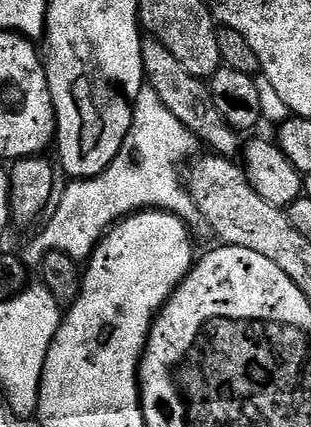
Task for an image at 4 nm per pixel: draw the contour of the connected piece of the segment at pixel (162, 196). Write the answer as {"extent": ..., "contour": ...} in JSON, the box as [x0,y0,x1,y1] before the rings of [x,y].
{"extent":[30,87,204,262],"contour":[[[142,87],[134,103],[132,126],[128,138],[124,138],[124,146],[120,146],[120,154],[116,154],[110,165],[96,177],[98,200],[92,201],[90,208],[69,208],[66,204],[58,209],[55,207],[50,225],[30,244],[31,258],[38,262],[47,252],[67,252],[73,260],[89,261],[103,236],[119,220],[143,210],[170,212],[191,226],[201,225],[204,219],[184,183],[183,172],[187,161],[199,151],[198,144],[199,137],[184,126],[168,106],[164,106],[156,90]]]}

